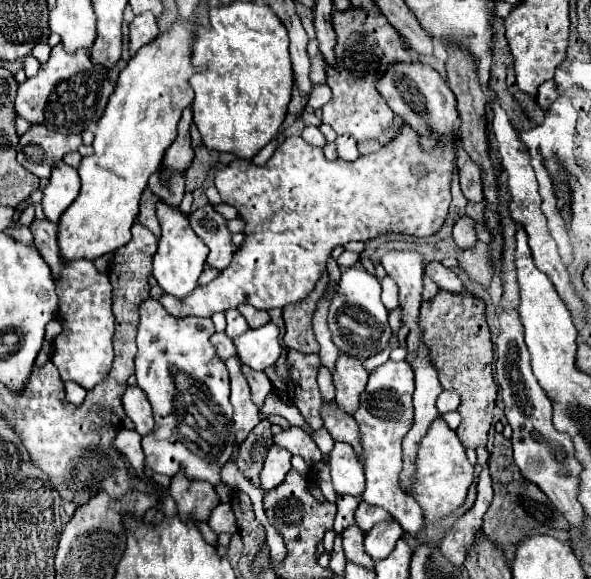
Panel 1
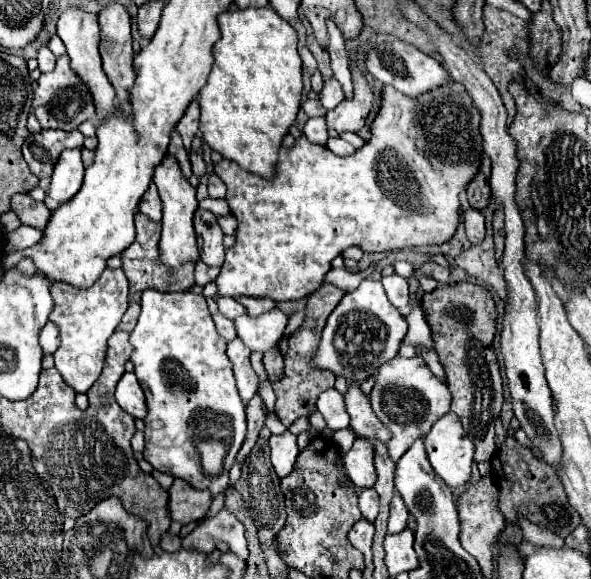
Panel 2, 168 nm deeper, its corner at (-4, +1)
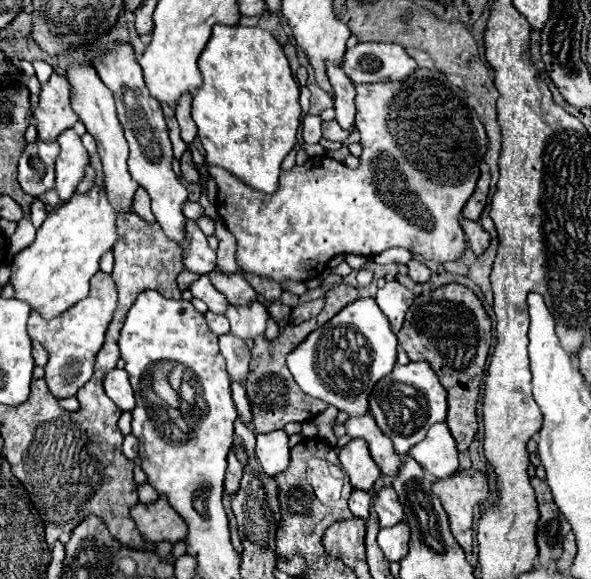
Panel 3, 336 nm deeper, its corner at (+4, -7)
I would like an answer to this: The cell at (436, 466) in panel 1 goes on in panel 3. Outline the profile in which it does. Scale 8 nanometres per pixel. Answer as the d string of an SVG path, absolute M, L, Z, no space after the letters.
M445 422L431 426L425 440L415 444L407 456L417 460L435 480L447 478L455 472L455 468L459 468L457 446Z

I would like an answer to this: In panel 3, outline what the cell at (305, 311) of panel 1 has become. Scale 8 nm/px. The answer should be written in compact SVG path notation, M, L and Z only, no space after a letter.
M339 284L339 286L333 286L329 292L327 292L327 302L325 302L325 308L319 312L319 316L303 322L303 324L297 324L297 326L289 326L289 330L281 328L279 330L279 336L275 340L267 340L265 336L257 336L255 338L255 348L253 348L253 364L251 364L251 370L247 374L247 380L245 380L245 390L247 390L247 400L251 404L251 428L253 432L271 432L271 430L279 430L283 428L285 424L289 422L305 422L305 420L311 420L315 418L319 412L323 412L327 408L327 402L323 400L315 400L311 396L307 396L293 380L287 364L285 364L285 356L291 352L291 348L295 348L299 344L299 340L305 340L309 336L309 332L317 330L319 326L323 326L327 320L331 320L341 308L345 308L347 304L351 304L355 298L361 298L361 294L357 292L357 288L353 286L345 286L345 284Z

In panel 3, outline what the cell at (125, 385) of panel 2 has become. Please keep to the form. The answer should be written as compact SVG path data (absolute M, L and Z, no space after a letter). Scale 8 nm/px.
M113 368L111 372L105 374L103 378L103 388L105 394L125 412L131 412L135 408L135 398L133 398L133 390L127 378L127 372L121 368Z

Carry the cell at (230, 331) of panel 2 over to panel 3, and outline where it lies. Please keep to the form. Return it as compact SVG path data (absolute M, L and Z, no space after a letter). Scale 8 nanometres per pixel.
M207 312L207 314L205 314L205 318L207 318L209 328L211 328L217 336L221 336L221 334L227 334L227 332L229 332L229 324L227 324L227 318L225 318L223 314Z

